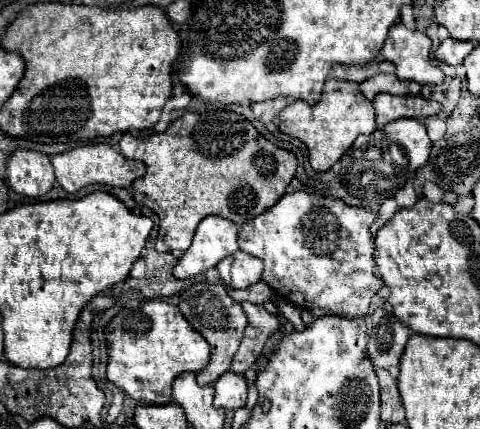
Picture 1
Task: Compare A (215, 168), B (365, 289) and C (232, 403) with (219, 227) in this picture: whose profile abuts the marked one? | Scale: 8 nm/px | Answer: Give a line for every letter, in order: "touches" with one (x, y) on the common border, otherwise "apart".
A: touches (203, 219)
B: touches (237, 238)
C: apart

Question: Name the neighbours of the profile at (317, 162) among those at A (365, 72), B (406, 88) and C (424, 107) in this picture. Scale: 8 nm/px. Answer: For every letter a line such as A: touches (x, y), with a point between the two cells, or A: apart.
A: touches (345, 80)
B: touches (362, 93)
C: touches (375, 115)

